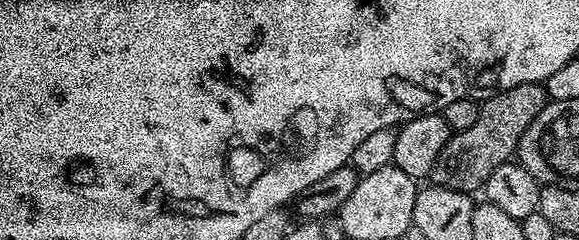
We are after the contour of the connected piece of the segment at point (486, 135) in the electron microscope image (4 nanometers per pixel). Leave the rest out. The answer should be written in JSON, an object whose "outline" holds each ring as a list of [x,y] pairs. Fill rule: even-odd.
{"outline":[[[520,84],[511,86],[511,90],[496,92],[481,104],[475,126],[467,126],[467,130],[450,135],[441,156],[435,158],[435,166],[429,171],[428,179],[442,188],[470,194],[476,193],[476,188],[477,191],[484,189],[487,178],[491,178],[491,174],[495,174],[499,166],[514,159],[527,126],[535,122],[546,103],[545,89],[541,84]]]}

